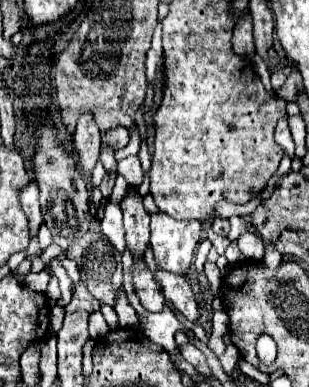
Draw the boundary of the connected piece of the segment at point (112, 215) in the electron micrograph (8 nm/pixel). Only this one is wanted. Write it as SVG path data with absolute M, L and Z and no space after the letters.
M107 202L103 206L103 220L101 220L101 232L109 238L109 242L123 252L125 250L125 232L123 232L123 218L119 212L119 206L115 202Z

